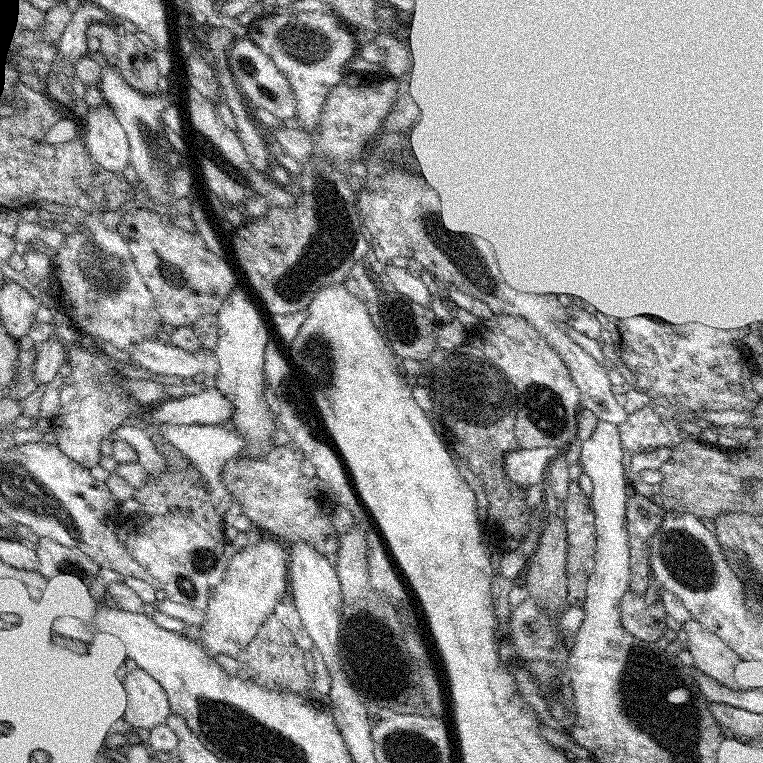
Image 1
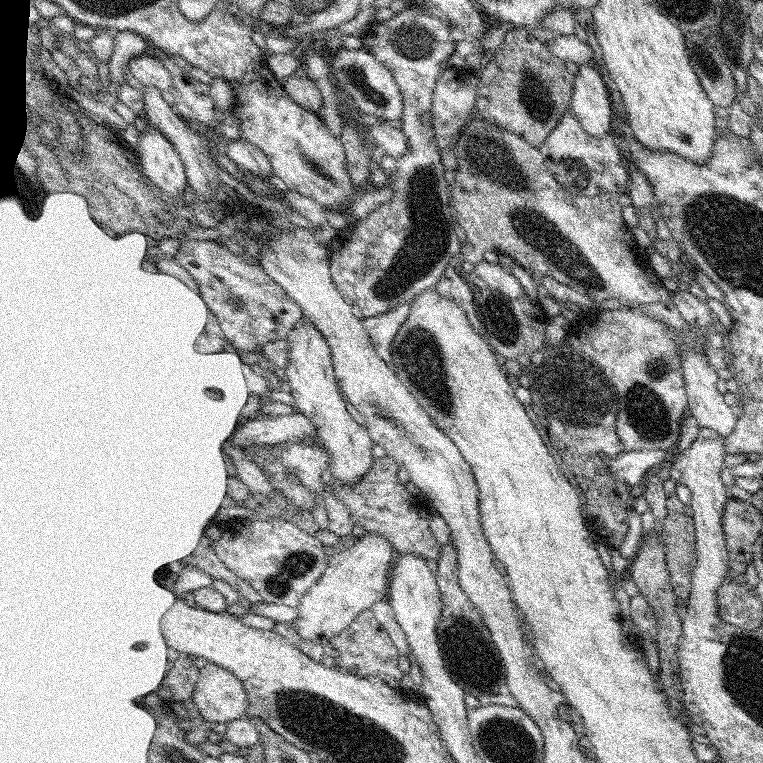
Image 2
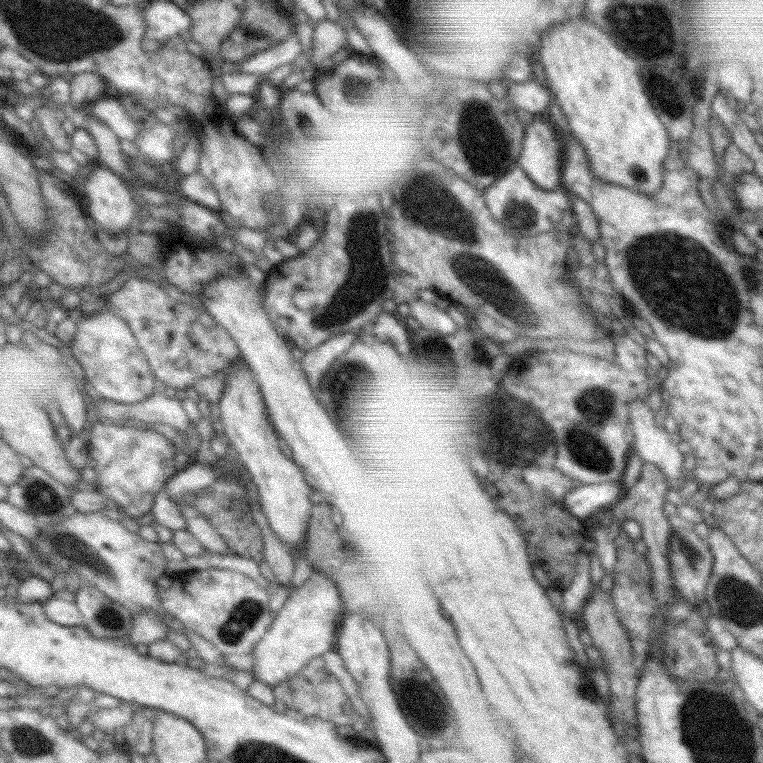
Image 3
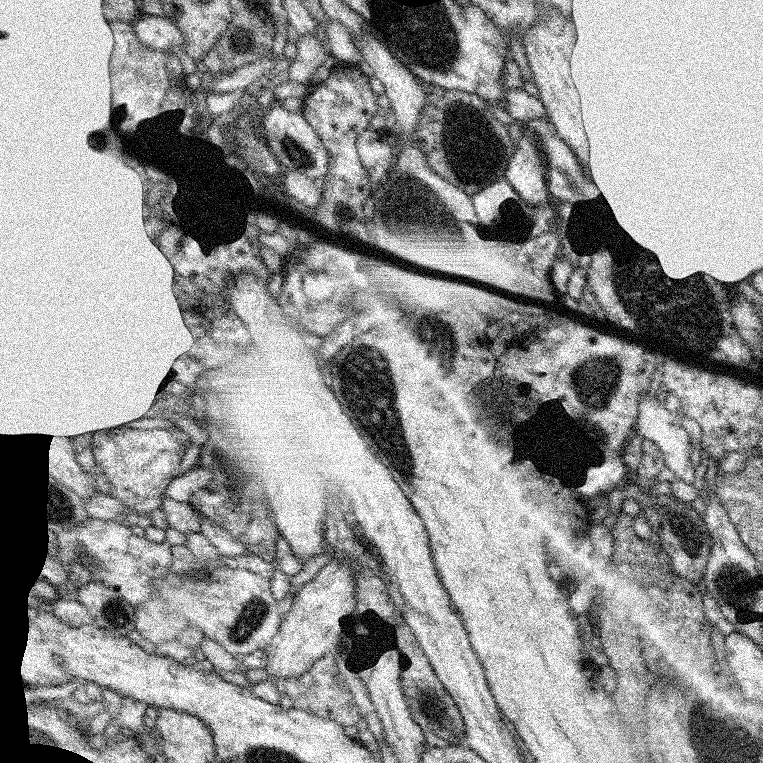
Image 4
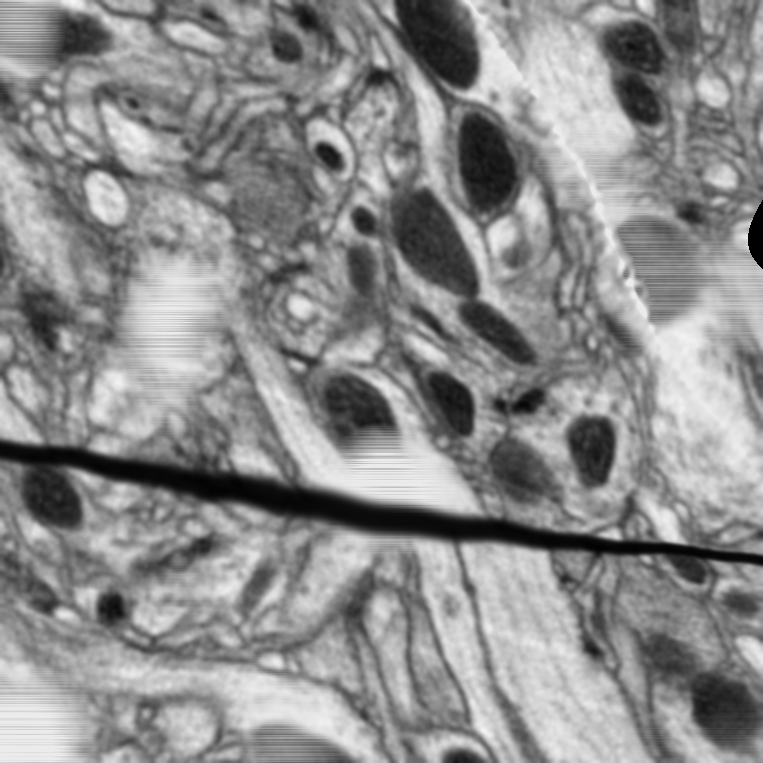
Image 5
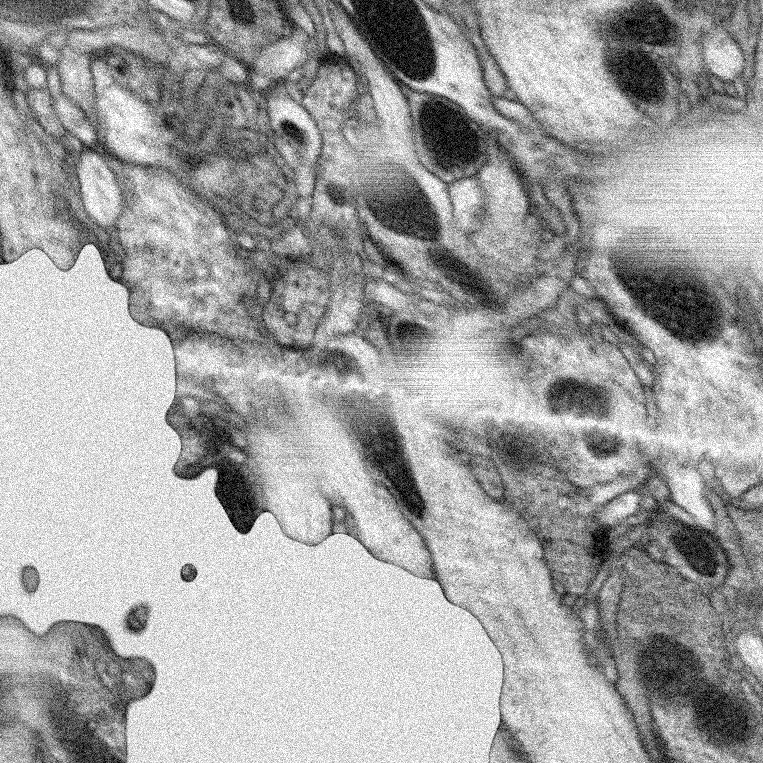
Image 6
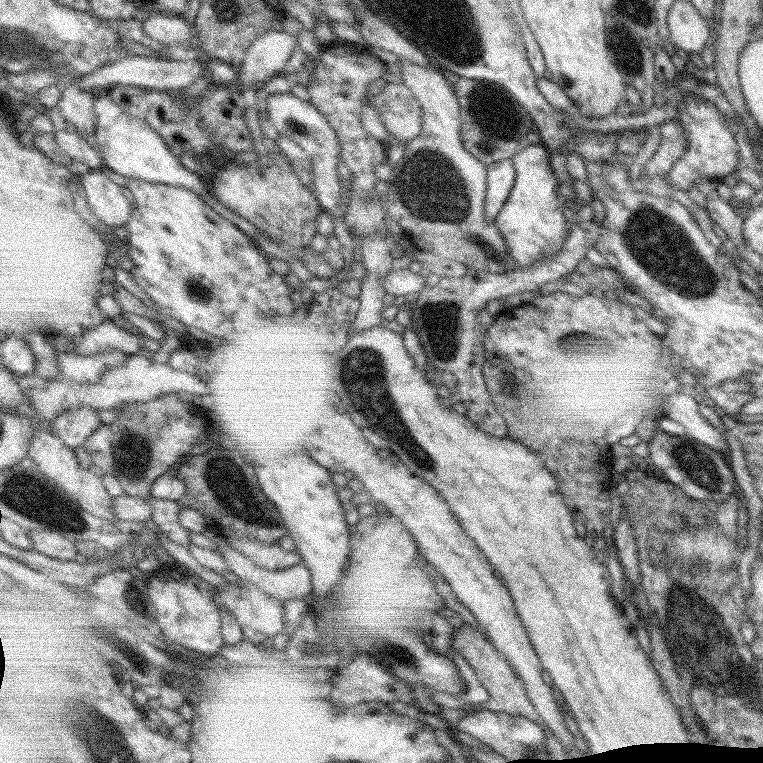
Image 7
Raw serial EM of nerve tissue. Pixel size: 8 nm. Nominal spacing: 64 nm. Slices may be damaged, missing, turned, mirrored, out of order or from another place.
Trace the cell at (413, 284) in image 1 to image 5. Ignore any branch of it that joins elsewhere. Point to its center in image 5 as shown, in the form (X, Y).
(426, 350)

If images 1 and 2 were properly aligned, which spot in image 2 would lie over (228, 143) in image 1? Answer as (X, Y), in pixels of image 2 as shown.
(335, 155)

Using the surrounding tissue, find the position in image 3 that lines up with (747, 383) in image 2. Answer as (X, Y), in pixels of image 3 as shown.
(688, 419)

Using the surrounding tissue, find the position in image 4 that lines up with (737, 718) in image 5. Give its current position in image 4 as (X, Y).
(734, 743)

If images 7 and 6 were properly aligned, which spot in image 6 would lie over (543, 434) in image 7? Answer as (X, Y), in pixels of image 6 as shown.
(540, 502)

